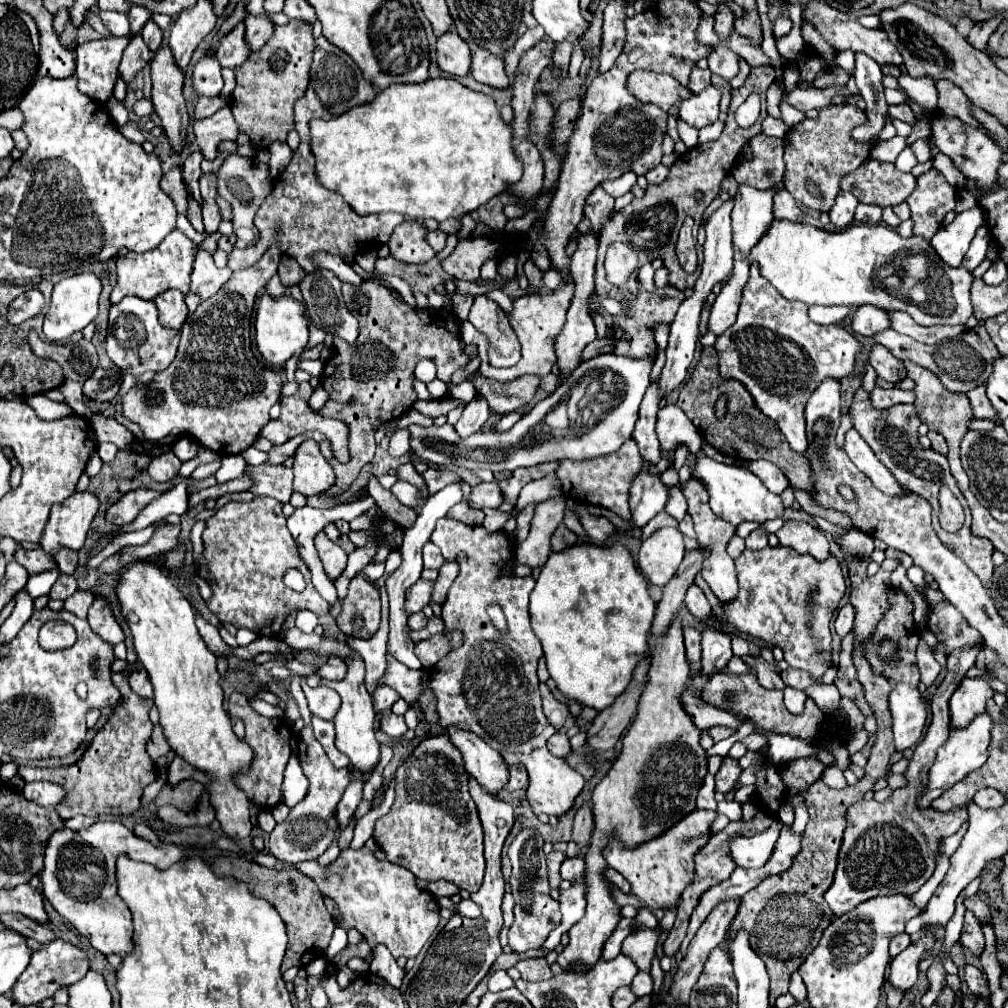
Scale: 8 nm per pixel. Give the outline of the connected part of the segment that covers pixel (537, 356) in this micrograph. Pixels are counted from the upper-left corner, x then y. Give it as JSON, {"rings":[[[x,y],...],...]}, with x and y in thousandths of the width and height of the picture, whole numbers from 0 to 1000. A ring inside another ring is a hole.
{"rings":[[[561,277],[561,283],[557,287],[553,287],[551,291],[545,291],[545,293],[523,291],[517,297],[509,299],[509,309],[503,314],[505,314],[505,320],[507,320],[511,332],[515,334],[517,356],[515,356],[513,362],[509,362],[505,366],[491,366],[491,364],[487,364],[484,358],[483,346],[485,339],[482,332],[478,332],[465,318],[461,318],[457,322],[457,336],[463,342],[471,341],[474,344],[474,353],[477,356],[477,361],[475,366],[473,366],[473,372],[481,374],[481,376],[491,376],[495,380],[511,378],[517,372],[543,372],[547,368],[549,360],[553,358],[549,342],[551,342],[551,334],[557,330],[557,326],[561,322],[561,311],[563,311],[564,301],[566,301],[568,287],[570,287],[568,285],[568,277]],[[553,295],[555,295],[555,299],[553,299]]]}

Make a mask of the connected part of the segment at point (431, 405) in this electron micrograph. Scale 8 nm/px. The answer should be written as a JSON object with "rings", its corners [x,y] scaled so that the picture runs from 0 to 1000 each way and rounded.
{"rings":[[[438,394],[438,396],[432,396],[432,398],[412,398],[410,406],[422,414],[436,414],[436,412],[443,412],[447,406],[453,406],[453,404],[461,404],[463,400],[457,398],[457,396],[451,396],[451,394]]]}

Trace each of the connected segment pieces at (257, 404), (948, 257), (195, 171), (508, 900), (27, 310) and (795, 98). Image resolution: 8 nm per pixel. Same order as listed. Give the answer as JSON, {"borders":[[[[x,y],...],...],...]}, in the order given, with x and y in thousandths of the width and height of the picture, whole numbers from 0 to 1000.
{"borders":[[[[267,247],[251,265],[233,269],[217,291],[213,291],[213,295],[199,299],[197,305],[184,316],[174,358],[162,370],[156,370],[150,380],[128,386],[122,398],[124,414],[140,424],[146,438],[160,438],[170,428],[176,428],[191,434],[197,441],[213,447],[215,451],[241,449],[253,439],[257,428],[267,420],[267,406],[279,396],[281,376],[267,362],[257,364],[251,358],[253,348],[249,340],[249,311],[255,291],[275,271],[277,257],[277,249]]],[[[967,203],[965,207],[949,211],[945,221],[934,223],[922,241],[941,265],[951,265],[961,247],[963,237],[967,235],[973,223],[977,223],[977,213],[975,207]]],[[[195,150],[195,152],[188,152],[184,162],[182,162],[182,180],[189,188],[191,195],[197,195],[197,176],[199,176],[197,162],[199,160],[201,160],[201,152]]],[[[501,886],[501,890],[499,890],[497,903],[500,912],[499,919],[502,921],[506,921],[510,914],[509,902],[511,899],[511,894],[509,892],[509,888],[507,886]]],[[[31,287],[31,289],[27,289],[27,291],[21,291],[19,295],[15,295],[15,297],[9,301],[5,316],[7,316],[7,320],[11,320],[11,322],[19,322],[19,320],[23,320],[25,316],[35,314],[35,313],[41,309],[43,301],[45,301],[45,299],[43,299],[43,293],[41,293],[37,287]]],[[[801,86],[801,88],[787,88],[785,92],[777,94],[777,100],[795,108],[795,110],[803,110],[803,108],[818,108],[824,104],[824,96],[828,92],[836,92],[840,96],[840,102],[844,100],[844,94],[840,90],[840,86],[820,86],[820,88],[809,88],[809,86]]]]}

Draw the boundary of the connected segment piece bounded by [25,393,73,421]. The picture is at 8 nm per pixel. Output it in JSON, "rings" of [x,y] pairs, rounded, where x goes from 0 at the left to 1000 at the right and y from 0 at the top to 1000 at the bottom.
{"rings":[[[43,390],[39,392],[31,392],[25,396],[31,406],[37,410],[37,414],[45,416],[45,418],[55,418],[55,416],[63,416],[63,414],[68,414],[72,408],[66,400],[57,400],[57,398],[51,398],[47,396]]]}

